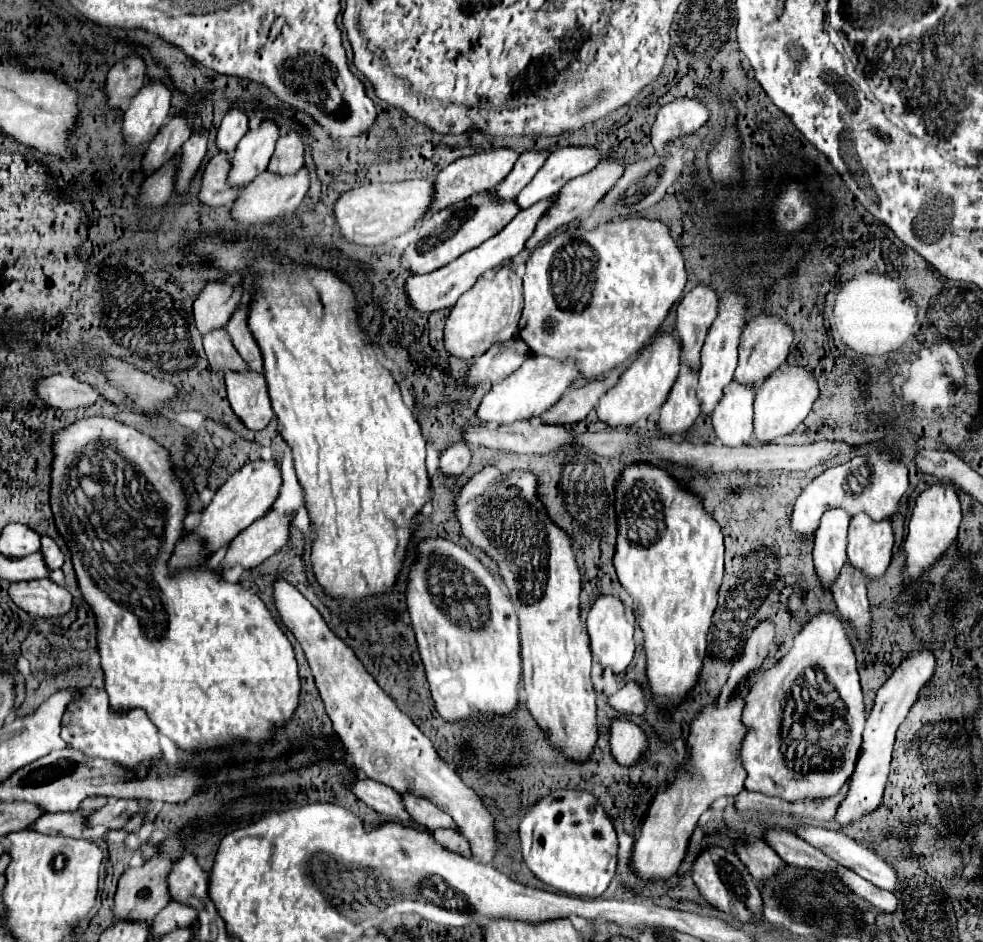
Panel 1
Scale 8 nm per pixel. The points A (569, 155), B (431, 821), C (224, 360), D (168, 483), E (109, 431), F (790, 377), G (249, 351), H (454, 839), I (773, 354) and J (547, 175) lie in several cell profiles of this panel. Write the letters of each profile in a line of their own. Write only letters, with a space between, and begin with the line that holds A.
A J
B
C
D E
F
G
H
I

